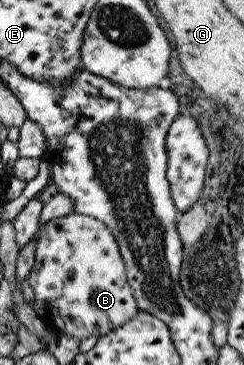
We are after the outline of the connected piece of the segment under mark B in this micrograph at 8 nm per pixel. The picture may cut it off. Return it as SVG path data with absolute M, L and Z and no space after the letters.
M71 212L41 225L37 234L34 261L27 279L34 294L31 308L45 328L72 336L73 339L97 338L125 324L138 313L132 288L126 281L123 259L104 222Z

